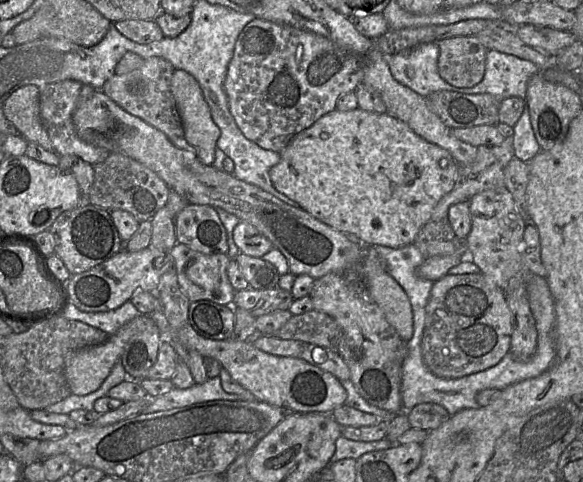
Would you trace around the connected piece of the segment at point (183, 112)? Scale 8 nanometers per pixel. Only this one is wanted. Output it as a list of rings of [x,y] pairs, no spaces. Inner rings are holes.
[[[175,70],[171,80],[171,91],[181,118],[185,139],[196,149],[197,157],[204,165],[213,166],[221,130],[212,119],[210,107],[204,99],[198,81],[184,70]]]

